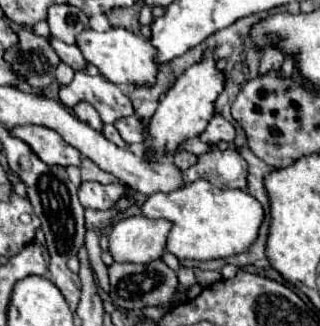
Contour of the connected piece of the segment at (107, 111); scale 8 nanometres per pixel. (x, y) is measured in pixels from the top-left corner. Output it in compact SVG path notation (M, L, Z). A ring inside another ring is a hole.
M75 71L75 79L59 87L59 99L69 109L79 101L89 101L99 111L103 123L115 123L133 113L131 99L115 83L85 71Z

